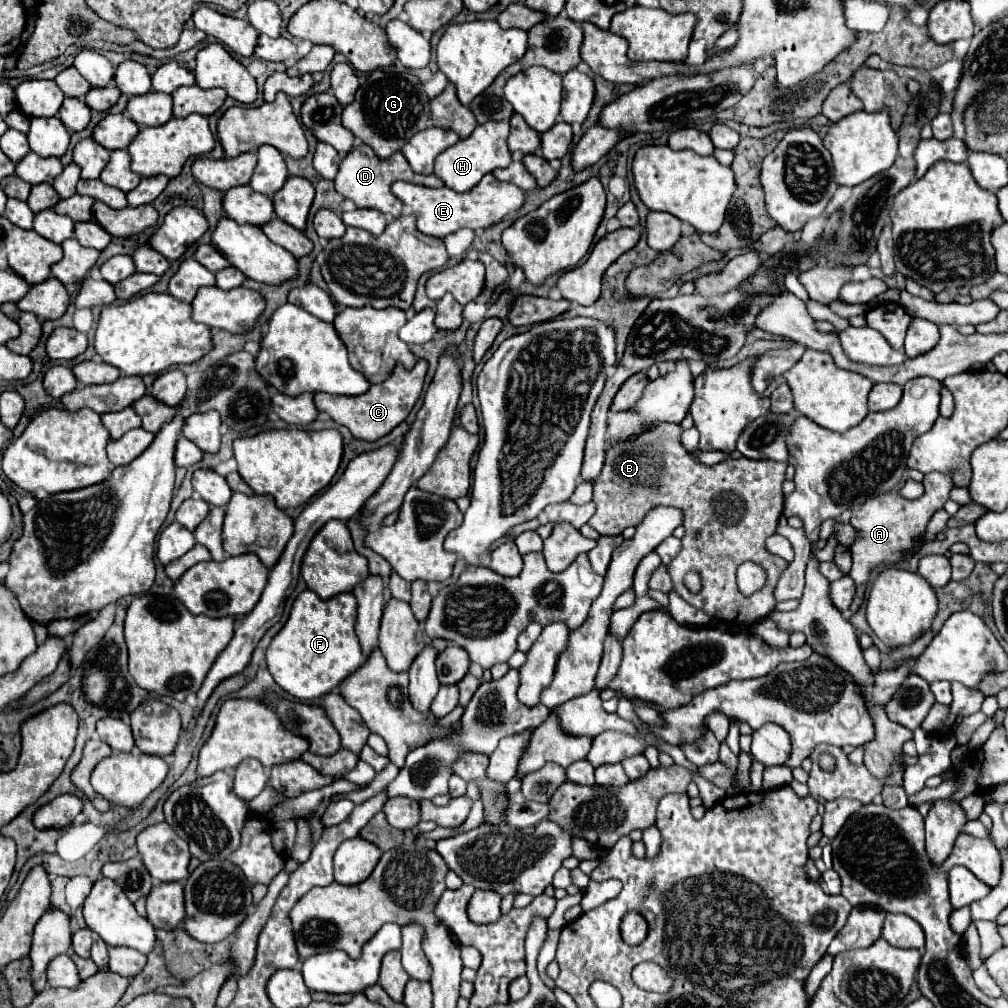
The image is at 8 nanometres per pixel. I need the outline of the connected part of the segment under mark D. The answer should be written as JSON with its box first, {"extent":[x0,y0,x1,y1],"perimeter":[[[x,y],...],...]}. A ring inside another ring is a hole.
{"extent":[335,144,443,218],"perimeter":[[[361,144],[341,160],[341,166],[339,166],[339,172],[335,178],[335,190],[341,196],[353,200],[357,204],[357,208],[373,208],[373,210],[379,210],[383,214],[391,214],[391,218],[399,218],[403,204],[391,192],[391,184],[397,180],[405,180],[405,182],[413,182],[413,184],[425,184],[425,186],[443,186],[443,180],[437,178],[435,174],[415,174],[401,152],[381,160],[367,144]]]}

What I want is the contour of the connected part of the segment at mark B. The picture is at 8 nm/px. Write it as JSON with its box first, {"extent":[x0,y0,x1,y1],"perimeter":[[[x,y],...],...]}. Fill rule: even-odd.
{"extent":[587,426,787,626],"perimeter":[[[659,426],[659,430],[651,430],[651,434],[643,434],[643,438],[635,438],[635,442],[625,442],[623,446],[611,446],[607,450],[605,466],[595,480],[595,494],[593,500],[597,502],[597,512],[587,522],[591,528],[595,528],[601,536],[619,536],[627,526],[637,526],[643,520],[643,514],[655,506],[675,506],[685,512],[685,536],[683,536],[683,548],[677,560],[673,560],[667,570],[673,580],[673,586],[677,594],[689,602],[691,606],[705,610],[709,616],[715,616],[729,624],[743,624],[751,626],[773,610],[775,598],[773,588],[779,580],[779,574],[787,568],[787,562],[783,562],[779,556],[773,556],[765,550],[765,540],[777,532],[777,522],[783,512],[783,492],[781,484],[785,480],[785,462],[751,462],[749,458],[727,458],[715,466],[699,464],[693,454],[689,454],[681,444],[681,426]],[[743,562],[755,562],[765,568],[767,582],[765,586],[751,594],[743,596],[735,582],[735,572]],[[695,570],[703,578],[703,590],[699,594],[691,594],[685,584],[683,576]]]}

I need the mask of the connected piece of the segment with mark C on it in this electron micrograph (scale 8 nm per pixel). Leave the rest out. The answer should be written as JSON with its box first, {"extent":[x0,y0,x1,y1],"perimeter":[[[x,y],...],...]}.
{"extent":[315,360,429,442],"perimeter":[[[417,360],[413,370],[405,370],[403,366],[397,366],[385,382],[373,384],[367,394],[361,394],[361,396],[315,394],[315,406],[317,406],[317,410],[327,412],[337,424],[347,426],[355,438],[365,440],[365,442],[375,442],[375,440],[383,438],[385,434],[389,434],[399,422],[403,422],[407,418],[407,414],[411,412],[411,408],[415,406],[415,402],[421,396],[427,368],[429,368],[427,360]]]}

